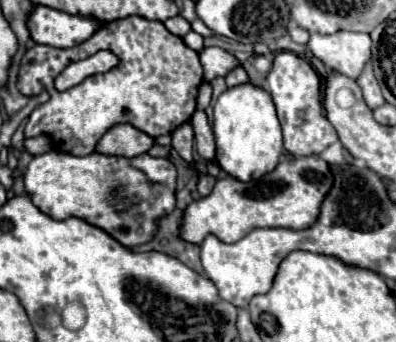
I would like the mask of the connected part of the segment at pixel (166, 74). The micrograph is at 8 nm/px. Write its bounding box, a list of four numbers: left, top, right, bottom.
[17,17,203,155]

